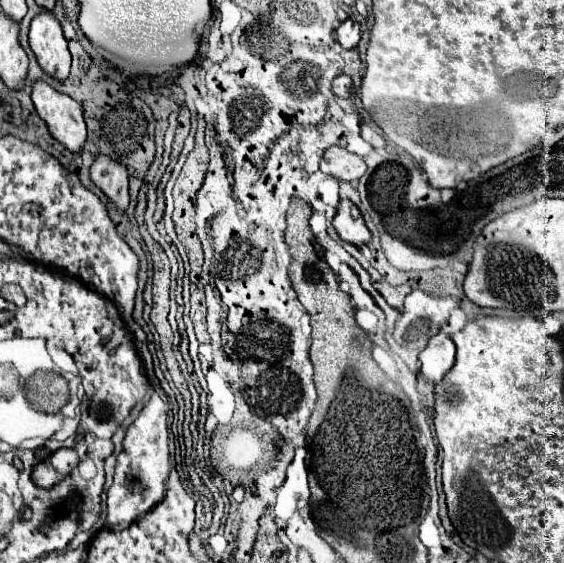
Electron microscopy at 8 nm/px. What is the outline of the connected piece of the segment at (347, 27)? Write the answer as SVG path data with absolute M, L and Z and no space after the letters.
M346 19L346 21L338 27L336 35L338 35L338 43L340 43L344 49L354 49L354 47L360 43L360 37L362 37L362 33L360 33L360 23L354 21L354 19Z

